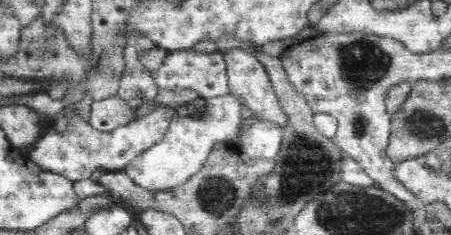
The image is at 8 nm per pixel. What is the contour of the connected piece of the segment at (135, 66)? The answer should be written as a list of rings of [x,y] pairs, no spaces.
[[[132,33],[125,40],[124,74],[120,80],[117,95],[132,109],[137,109],[155,100],[159,88],[150,70],[140,62],[142,50],[155,46],[148,37],[134,37]]]

